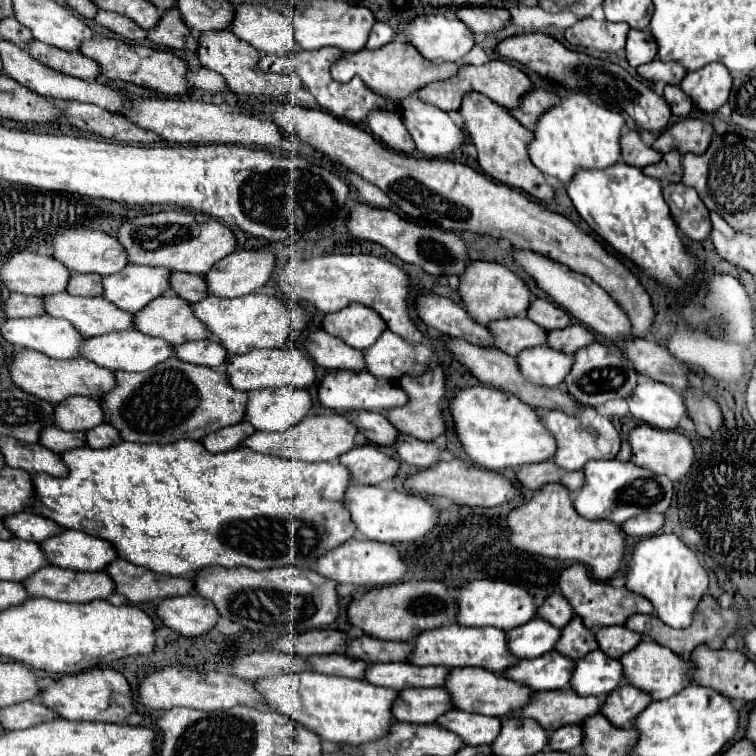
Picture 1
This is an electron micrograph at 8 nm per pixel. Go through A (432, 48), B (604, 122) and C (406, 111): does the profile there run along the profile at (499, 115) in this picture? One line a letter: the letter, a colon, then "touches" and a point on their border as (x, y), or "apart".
A: apart
B: touches (531, 159)
C: touches (464, 133)

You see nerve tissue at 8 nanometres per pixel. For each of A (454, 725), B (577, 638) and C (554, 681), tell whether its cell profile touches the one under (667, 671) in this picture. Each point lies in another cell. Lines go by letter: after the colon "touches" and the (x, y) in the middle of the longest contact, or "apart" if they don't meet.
A: apart
B: apart
C: apart

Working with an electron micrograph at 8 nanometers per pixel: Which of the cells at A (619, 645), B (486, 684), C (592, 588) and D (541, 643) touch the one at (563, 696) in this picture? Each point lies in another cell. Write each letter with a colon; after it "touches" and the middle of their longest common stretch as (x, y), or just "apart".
A: apart
B: touches (523, 707)
C: apart
D: apart

